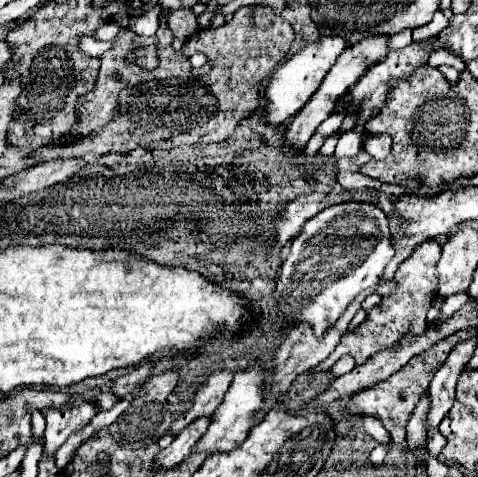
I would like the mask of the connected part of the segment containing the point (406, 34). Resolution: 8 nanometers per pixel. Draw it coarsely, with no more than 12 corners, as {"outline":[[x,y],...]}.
{"outline":[[409,29],[392,36],[392,50],[408,46],[412,42]]}

